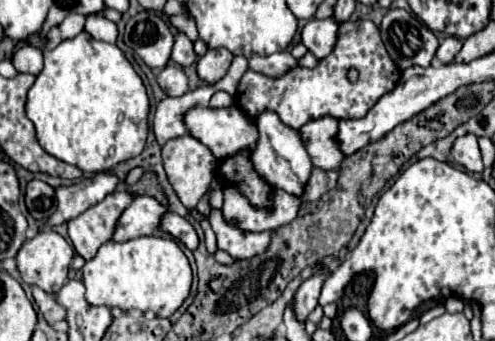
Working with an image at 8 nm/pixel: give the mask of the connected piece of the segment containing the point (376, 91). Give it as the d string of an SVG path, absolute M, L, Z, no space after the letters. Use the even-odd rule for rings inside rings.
M345 21L339 29L339 39L333 53L321 59L315 69L295 67L279 79L271 79L249 69L241 77L235 101L247 117L259 117L259 113L263 111L275 111L285 125L299 129L307 121L327 115L341 119L361 119L385 93L389 93L397 85L397 81L399 71L387 55L387 49L379 37L379 29L375 27L375 23ZM351 67L359 71L359 79L355 83L347 79L347 71Z

